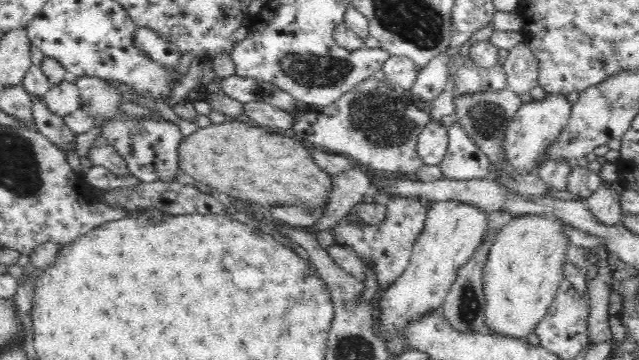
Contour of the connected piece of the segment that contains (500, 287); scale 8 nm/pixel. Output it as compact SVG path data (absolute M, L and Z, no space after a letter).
M548 217L512 218L499 228L482 264L482 292L485 296L484 324L498 338L525 342L536 331L564 276L565 252L569 243L560 233L560 221Z

